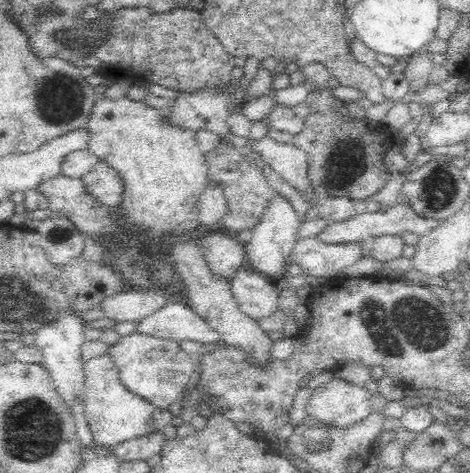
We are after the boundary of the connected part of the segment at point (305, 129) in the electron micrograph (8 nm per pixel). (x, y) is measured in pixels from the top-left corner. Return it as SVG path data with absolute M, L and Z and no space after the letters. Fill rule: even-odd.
M341 99L332 104L330 112L309 112L303 120L303 127L292 137L294 146L306 151L307 177L318 198L329 196L350 197L352 200L366 200L377 193L391 176L383 158L391 147L390 132L388 144L378 144L376 132L382 123L367 118L350 116L348 107ZM376 138L376 142L374 142Z

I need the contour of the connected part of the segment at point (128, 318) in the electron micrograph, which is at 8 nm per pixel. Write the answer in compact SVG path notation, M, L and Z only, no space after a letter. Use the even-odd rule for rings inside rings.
M132 290L120 292L106 298L101 303L102 317L109 318L118 323L136 323L156 310L164 308L168 298L166 290Z

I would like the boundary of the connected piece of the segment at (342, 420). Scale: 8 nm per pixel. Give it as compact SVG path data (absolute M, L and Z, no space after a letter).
M333 378L312 389L306 404L307 416L334 428L350 428L371 413L372 397L366 387Z

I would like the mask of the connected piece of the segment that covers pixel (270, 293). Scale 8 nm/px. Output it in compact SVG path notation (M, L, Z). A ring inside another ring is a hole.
M246 266L231 279L231 292L240 312L256 321L278 308L278 289L278 284Z

